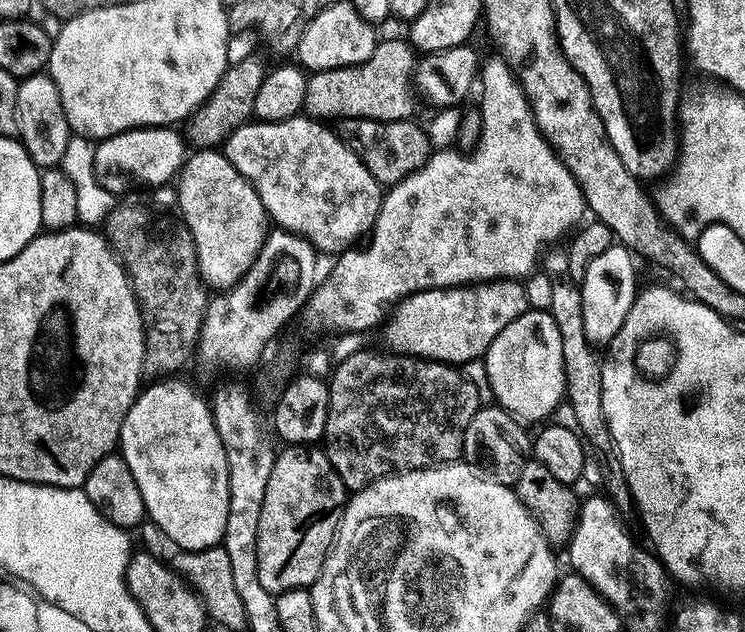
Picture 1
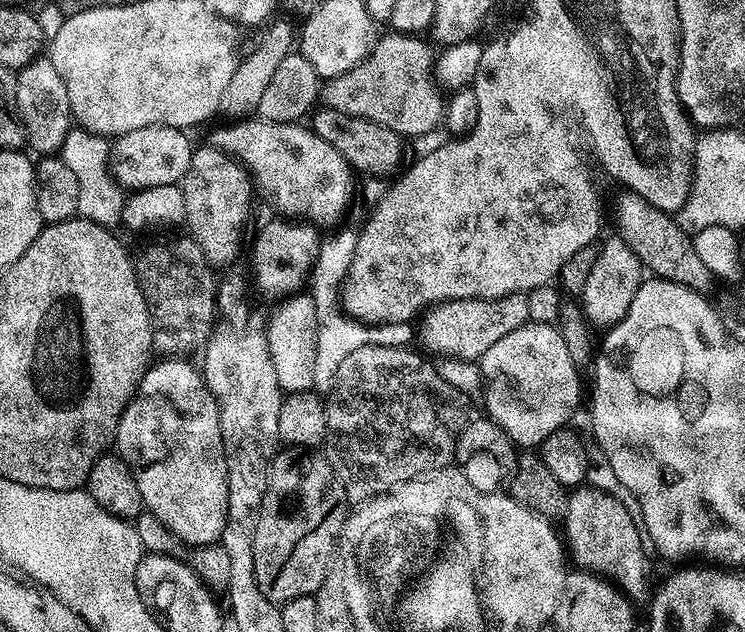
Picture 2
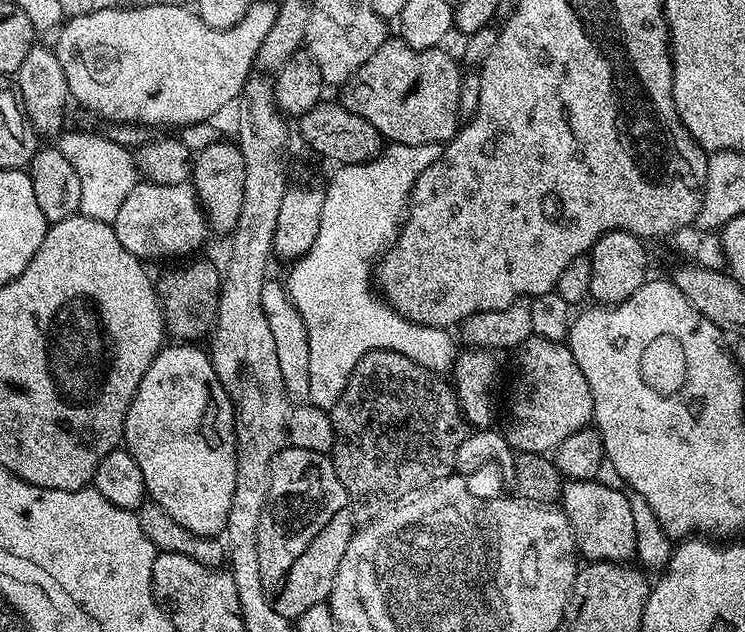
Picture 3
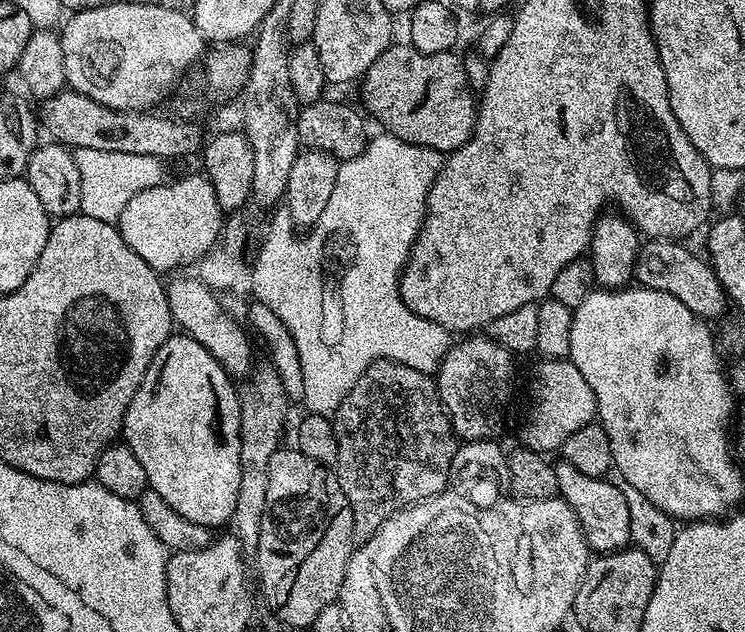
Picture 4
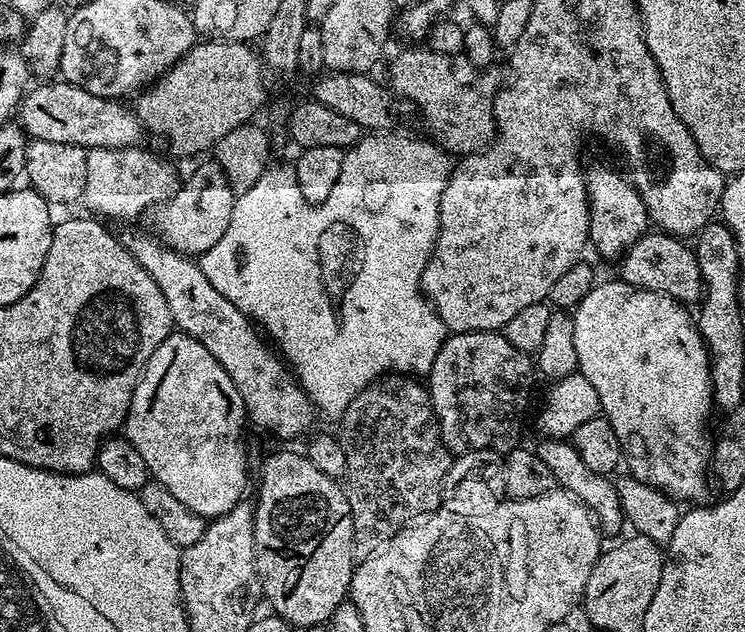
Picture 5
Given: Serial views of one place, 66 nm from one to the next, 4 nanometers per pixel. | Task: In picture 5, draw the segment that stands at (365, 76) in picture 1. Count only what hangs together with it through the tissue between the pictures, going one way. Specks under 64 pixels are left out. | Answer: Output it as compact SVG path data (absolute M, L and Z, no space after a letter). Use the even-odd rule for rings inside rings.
M408 46L392 60L388 68L388 80L391 91L397 97L405 96L420 111L424 124L428 127L427 135L439 144L445 152L463 158L472 152L482 152L496 138L496 119L494 118L494 102L496 94L502 87L502 79L496 70L481 70L473 66L467 55L451 56L438 53L428 46Z

